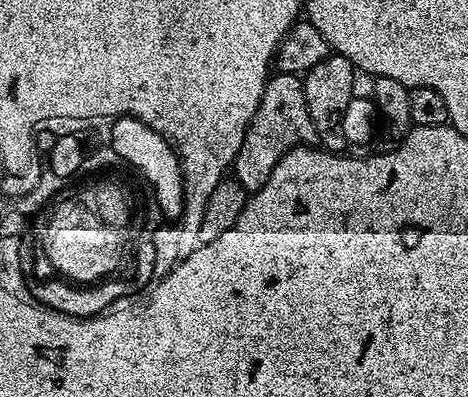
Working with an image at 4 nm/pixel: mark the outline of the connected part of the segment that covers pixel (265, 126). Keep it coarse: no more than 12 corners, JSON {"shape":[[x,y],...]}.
{"shape":[[272,73],[233,177],[262,188],[317,131],[298,74]]}

